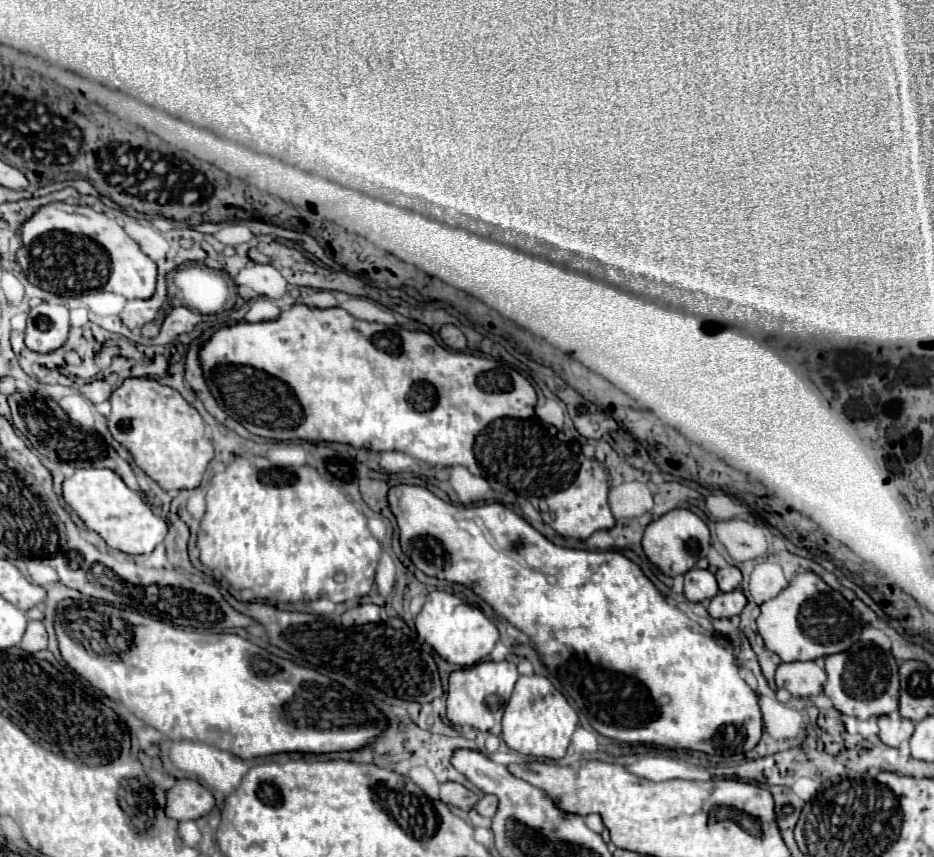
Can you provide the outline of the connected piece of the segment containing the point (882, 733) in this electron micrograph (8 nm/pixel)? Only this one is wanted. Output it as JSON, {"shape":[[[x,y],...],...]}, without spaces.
{"shape":[[[899,713],[883,715],[877,721],[879,721],[879,739],[889,747],[899,747],[913,735],[915,729],[913,721],[903,719]]]}

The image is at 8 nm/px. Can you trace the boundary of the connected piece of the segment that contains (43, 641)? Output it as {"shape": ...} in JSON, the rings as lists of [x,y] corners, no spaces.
{"shape":[[[29,621],[21,641],[21,649],[25,649],[27,653],[37,653],[41,649],[47,649],[47,631],[41,621]]]}

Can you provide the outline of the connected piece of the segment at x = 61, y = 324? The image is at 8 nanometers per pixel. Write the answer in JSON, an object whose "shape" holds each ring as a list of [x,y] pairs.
{"shape":[[[41,303],[31,309],[25,331],[25,345],[35,353],[53,353],[69,337],[69,311],[65,305]]]}

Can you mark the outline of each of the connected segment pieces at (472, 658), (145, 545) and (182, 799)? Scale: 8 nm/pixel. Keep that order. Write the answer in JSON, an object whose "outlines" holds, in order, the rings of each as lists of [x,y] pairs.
{"outlines":[[[[433,591],[427,595],[427,601],[415,619],[415,625],[419,637],[425,639],[447,663],[461,667],[471,667],[489,657],[495,643],[499,641],[499,631],[491,619],[487,619],[479,609],[469,607],[445,591]]],[[[77,469],[63,481],[63,499],[111,549],[123,553],[151,553],[167,535],[167,523],[157,517],[139,493],[131,491],[111,469]]],[[[181,779],[167,791],[167,815],[177,821],[199,819],[215,807],[215,797],[199,781]]]]}

